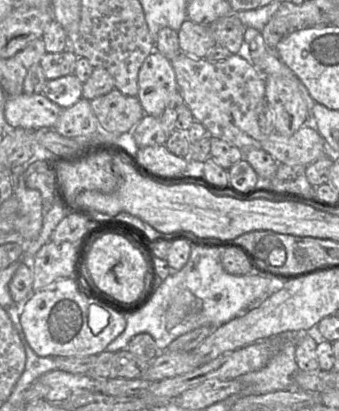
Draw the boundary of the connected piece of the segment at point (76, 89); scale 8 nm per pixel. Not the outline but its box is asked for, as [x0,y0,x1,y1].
[41,73,83,109]

